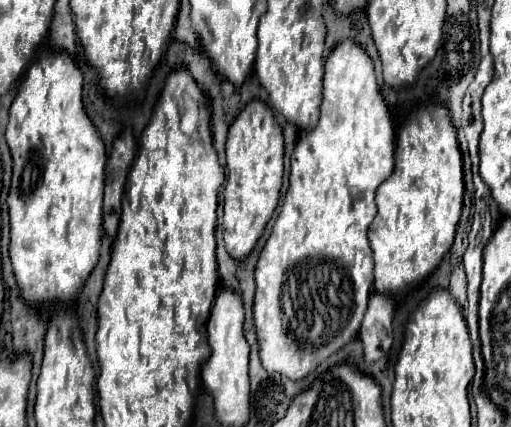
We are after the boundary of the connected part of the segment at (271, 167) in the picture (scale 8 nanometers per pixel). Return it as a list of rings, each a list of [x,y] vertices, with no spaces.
[[[252,100],[234,120],[226,140],[228,180],[224,186],[224,242],[234,260],[246,260],[260,240],[268,220],[272,218],[284,176],[284,138],[282,128],[274,120],[272,108],[260,100]]]

